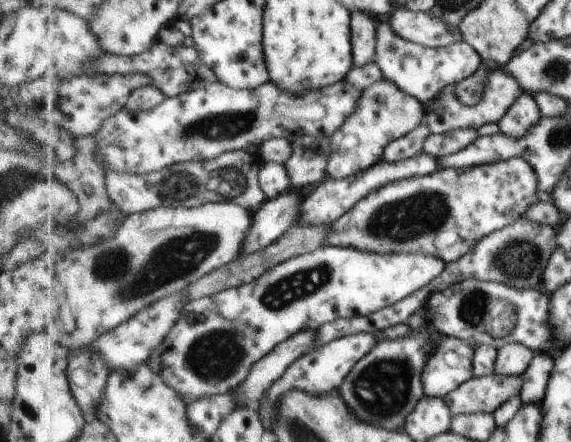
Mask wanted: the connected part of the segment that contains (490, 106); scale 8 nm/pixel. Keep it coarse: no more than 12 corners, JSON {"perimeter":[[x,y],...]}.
{"perimeter":[[490,73],[484,98],[466,106],[447,86],[426,105],[433,134],[498,124],[525,93],[518,79]]}

